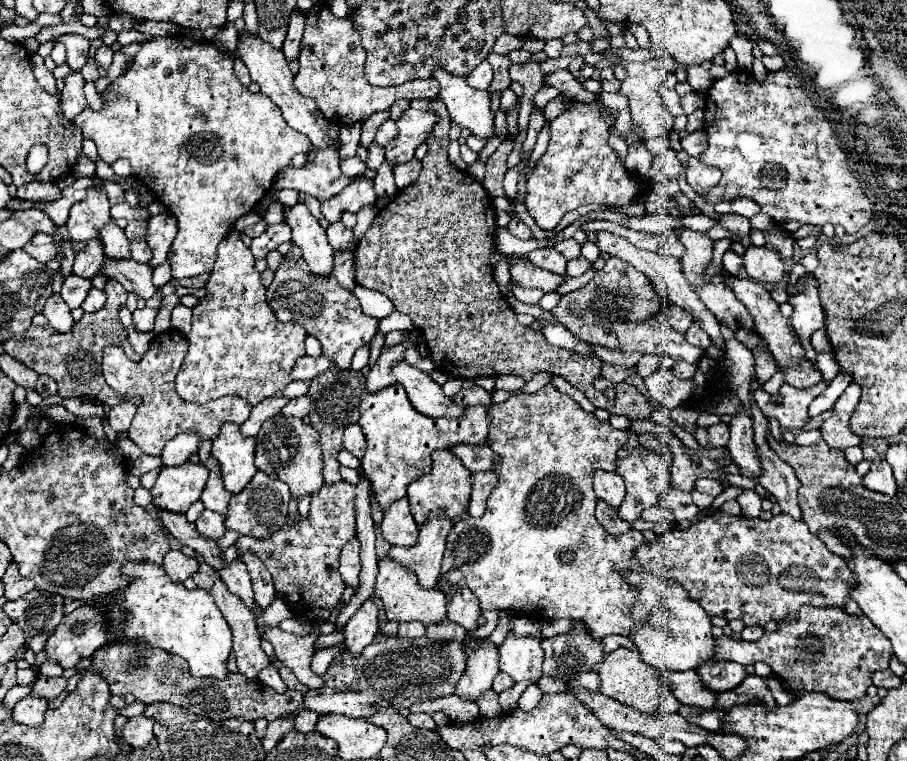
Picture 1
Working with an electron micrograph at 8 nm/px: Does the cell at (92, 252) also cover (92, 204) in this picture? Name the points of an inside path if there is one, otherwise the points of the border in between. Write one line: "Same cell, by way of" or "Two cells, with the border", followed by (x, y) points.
Two cells, with the border (80, 247), (83, 243), (89, 242), (91, 239), (97, 237)

